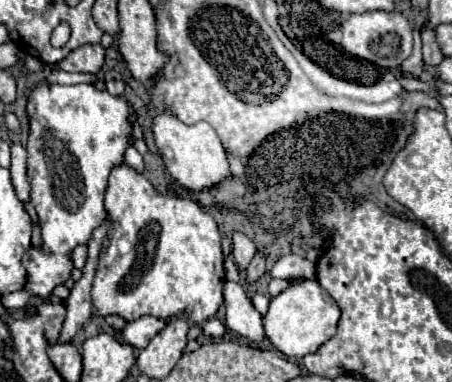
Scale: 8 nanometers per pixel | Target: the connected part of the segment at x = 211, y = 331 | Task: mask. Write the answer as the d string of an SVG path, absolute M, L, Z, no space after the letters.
M210 318L210 320L206 320L204 324L202 324L202 332L204 332L204 336L206 338L222 338L222 334L224 334L224 324L218 320L218 318Z

